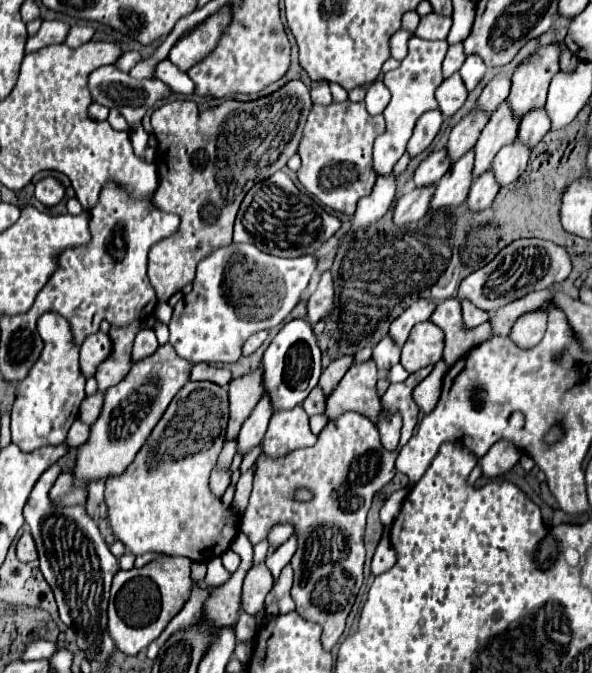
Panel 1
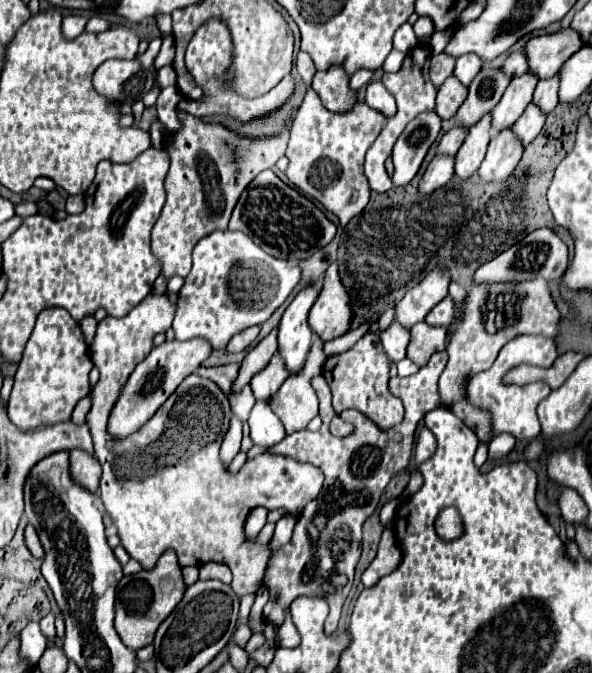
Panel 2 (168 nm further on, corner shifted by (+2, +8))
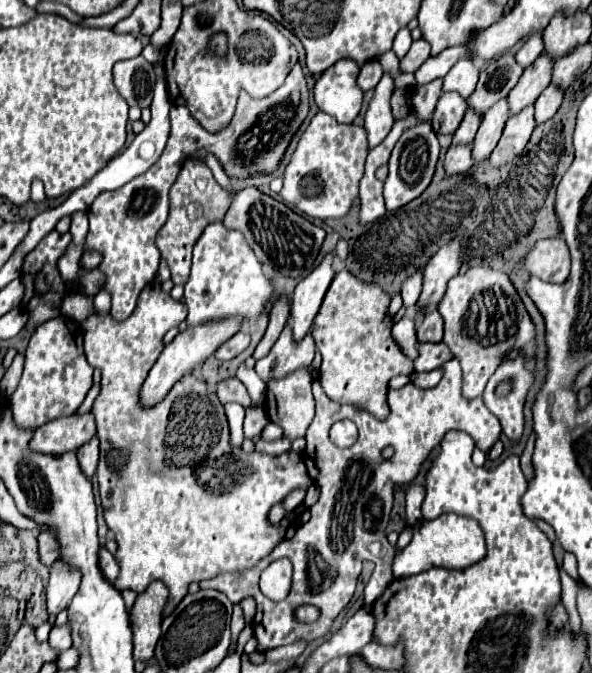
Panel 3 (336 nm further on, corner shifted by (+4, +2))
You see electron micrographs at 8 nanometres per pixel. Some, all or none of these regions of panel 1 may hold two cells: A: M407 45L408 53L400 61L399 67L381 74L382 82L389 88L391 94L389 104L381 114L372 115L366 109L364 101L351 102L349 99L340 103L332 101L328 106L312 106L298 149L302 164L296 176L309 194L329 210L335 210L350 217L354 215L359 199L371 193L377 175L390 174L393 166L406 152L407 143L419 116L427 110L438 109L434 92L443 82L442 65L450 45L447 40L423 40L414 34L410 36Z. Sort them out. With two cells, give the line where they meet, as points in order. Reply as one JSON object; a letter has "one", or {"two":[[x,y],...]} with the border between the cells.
{"A":{"two":[[382,113],[385,128],[372,147],[372,167],[377,174]]}}

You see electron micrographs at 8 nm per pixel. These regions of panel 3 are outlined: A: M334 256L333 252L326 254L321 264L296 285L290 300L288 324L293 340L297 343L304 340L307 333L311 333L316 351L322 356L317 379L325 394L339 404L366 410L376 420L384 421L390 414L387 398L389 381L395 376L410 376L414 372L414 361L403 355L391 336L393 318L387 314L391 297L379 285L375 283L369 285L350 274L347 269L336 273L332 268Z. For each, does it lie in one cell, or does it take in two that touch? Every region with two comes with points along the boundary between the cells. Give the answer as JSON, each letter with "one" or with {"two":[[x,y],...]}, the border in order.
{"A":{"two":[[336,273],[324,293],[323,299],[313,318],[310,332]]}}

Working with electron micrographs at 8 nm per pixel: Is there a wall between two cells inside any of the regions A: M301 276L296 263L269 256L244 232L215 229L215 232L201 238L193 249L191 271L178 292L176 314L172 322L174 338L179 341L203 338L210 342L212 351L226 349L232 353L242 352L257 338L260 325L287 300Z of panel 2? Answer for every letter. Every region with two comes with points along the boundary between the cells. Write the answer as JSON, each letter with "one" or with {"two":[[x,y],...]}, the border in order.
{"A":{"two":[[259,325],[250,325],[238,331],[228,341],[225,346],[226,348]]}}

